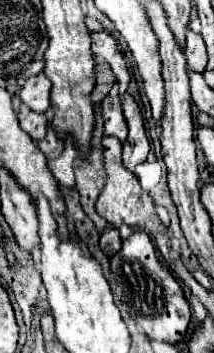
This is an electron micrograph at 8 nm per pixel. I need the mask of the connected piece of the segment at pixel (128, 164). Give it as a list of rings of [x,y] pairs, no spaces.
[[[130,93],[122,95],[122,107],[124,107],[124,117],[128,121],[128,127],[130,127],[128,139],[124,141],[124,149],[122,149],[122,163],[126,169],[134,171],[134,167],[138,163],[146,161],[146,155],[150,151],[150,143],[146,137],[142,111]]]

